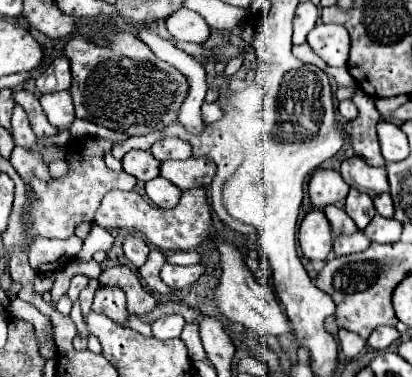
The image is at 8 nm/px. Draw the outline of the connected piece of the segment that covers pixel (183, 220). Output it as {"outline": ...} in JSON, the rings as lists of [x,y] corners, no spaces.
{"outline":[[[194,188],[194,190],[182,192],[178,206],[170,208],[170,210],[152,206],[136,192],[112,190],[104,196],[94,222],[100,224],[102,228],[122,228],[126,232],[138,232],[152,246],[156,246],[160,250],[196,250],[196,246],[200,242],[204,242],[212,230],[210,206],[208,206],[204,188]]]}

